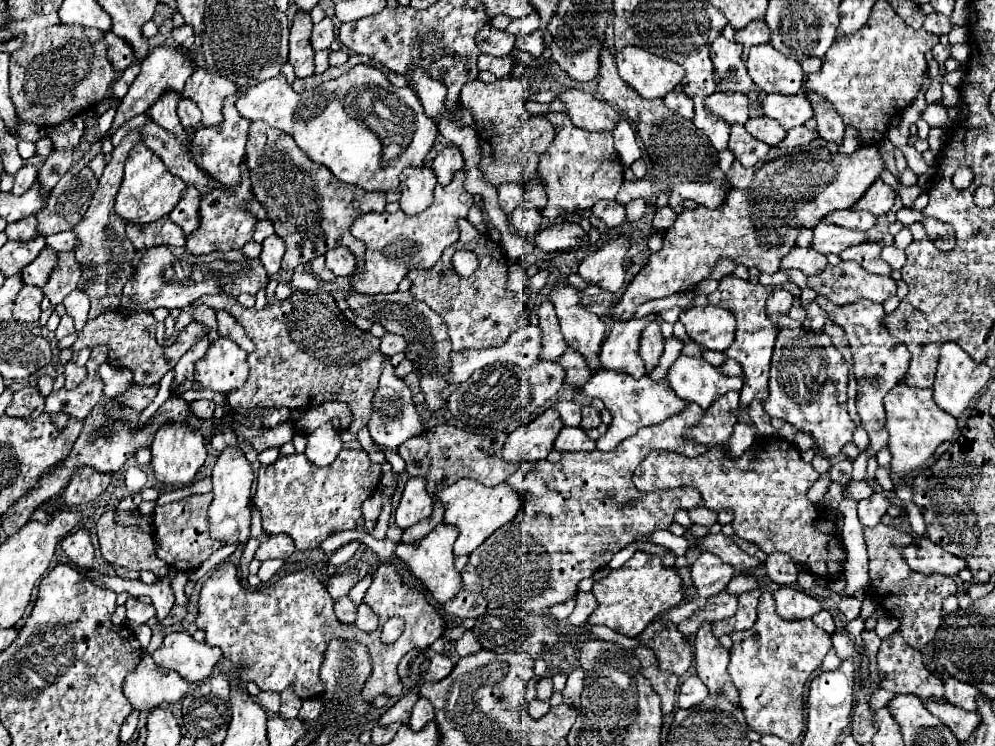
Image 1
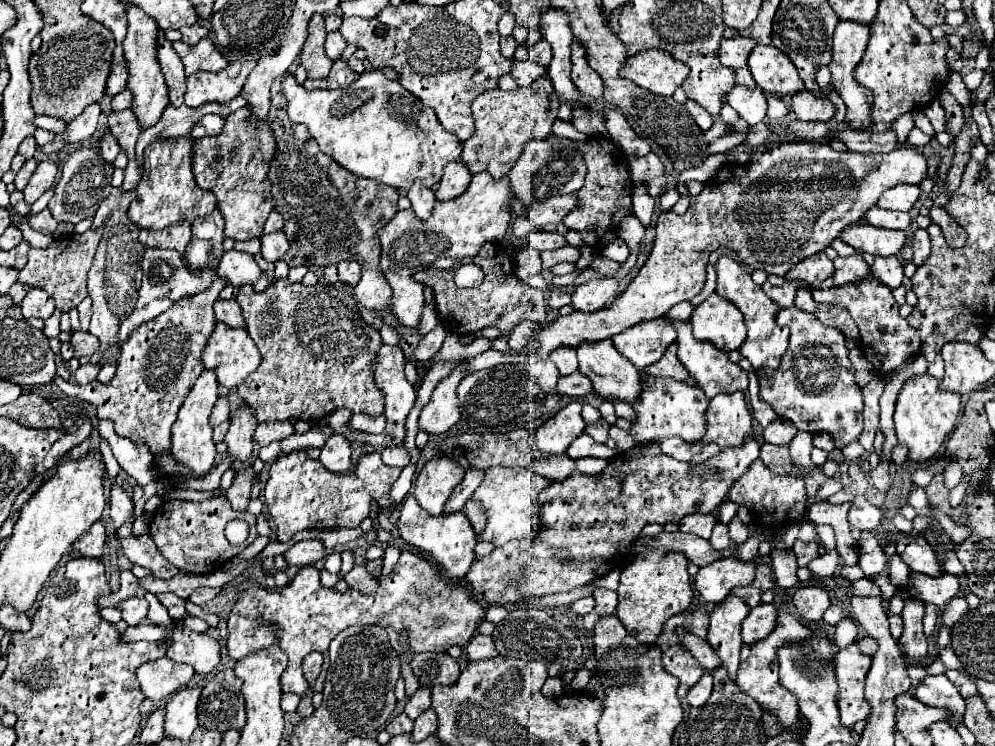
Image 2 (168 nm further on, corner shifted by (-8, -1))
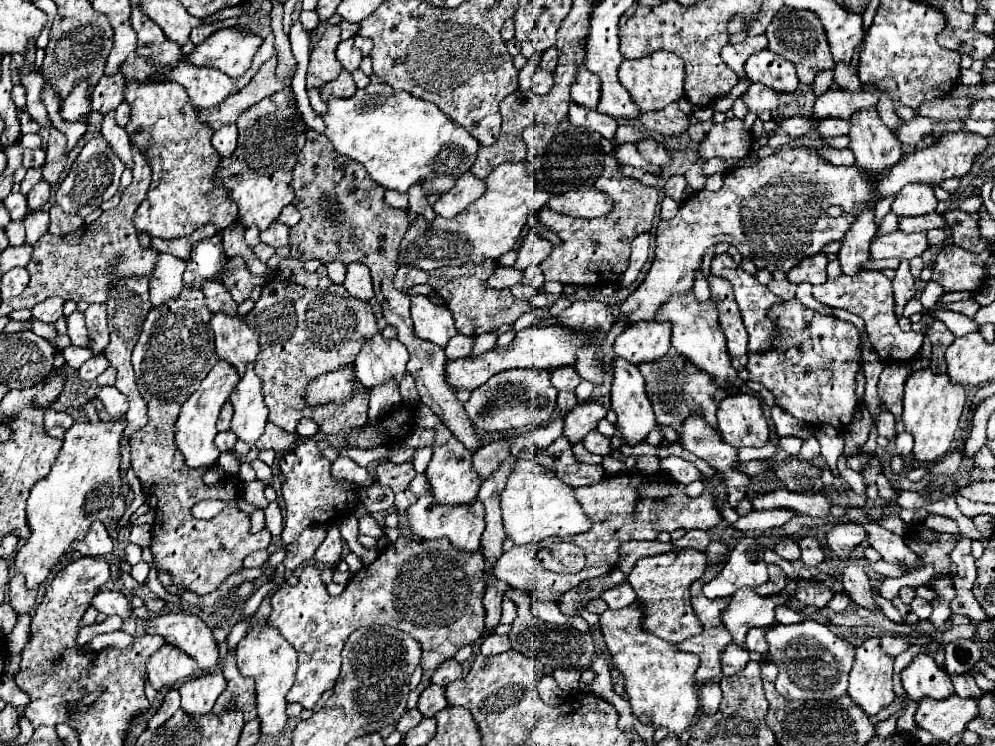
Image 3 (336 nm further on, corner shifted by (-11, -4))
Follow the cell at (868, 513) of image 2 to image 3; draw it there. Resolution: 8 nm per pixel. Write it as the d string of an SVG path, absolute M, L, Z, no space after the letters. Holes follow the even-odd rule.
M838 523L830 533L826 533L826 549L838 559L844 559L852 549L856 549L866 539L866 531L858 523Z

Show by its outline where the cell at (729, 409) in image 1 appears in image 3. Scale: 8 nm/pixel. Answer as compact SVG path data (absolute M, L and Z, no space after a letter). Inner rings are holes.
M740 393L726 397L718 407L718 433L732 447L764 447L768 443L768 421L756 395Z

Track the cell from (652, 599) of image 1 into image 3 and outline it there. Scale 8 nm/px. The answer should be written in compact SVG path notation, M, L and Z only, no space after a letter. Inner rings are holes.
M678 549L656 557L642 557L628 575L638 601L644 607L644 629L664 641L682 643L702 633L702 623L690 605L690 585L700 579L708 567L708 557L698 549Z

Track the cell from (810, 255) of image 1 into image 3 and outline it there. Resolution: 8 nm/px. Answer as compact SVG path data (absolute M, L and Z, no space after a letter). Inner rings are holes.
M818 253L814 257L806 257L794 269L788 271L788 281L792 281L792 283L808 281L812 285L820 285L828 279L826 277L826 263L828 263L828 259L824 253Z

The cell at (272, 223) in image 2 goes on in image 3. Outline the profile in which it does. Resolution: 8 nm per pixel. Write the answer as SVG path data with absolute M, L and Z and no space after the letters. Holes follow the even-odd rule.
M286 205L284 209L282 209L282 213L280 213L280 217L278 217L282 223L286 223L288 227L292 227L294 223L298 223L300 221L300 213L298 213L298 209L296 209L296 205Z

